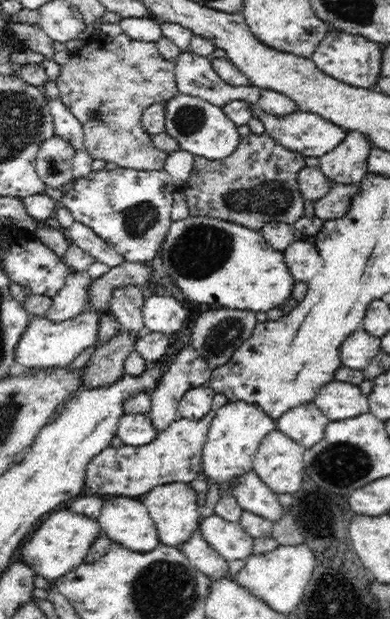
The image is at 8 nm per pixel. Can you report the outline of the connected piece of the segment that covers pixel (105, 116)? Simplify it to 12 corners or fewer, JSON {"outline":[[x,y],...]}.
{"outline":[[124,33],[56,79],[93,160],[161,170],[143,111],[178,94],[176,62]]}

